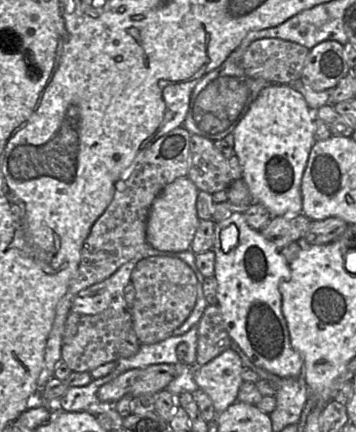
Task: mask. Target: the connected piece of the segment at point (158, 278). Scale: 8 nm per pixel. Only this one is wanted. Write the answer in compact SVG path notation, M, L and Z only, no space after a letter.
M152 256L140 260L131 273L135 296L131 306L132 328L140 344L159 343L172 336L192 312L196 303L197 278L182 260Z

